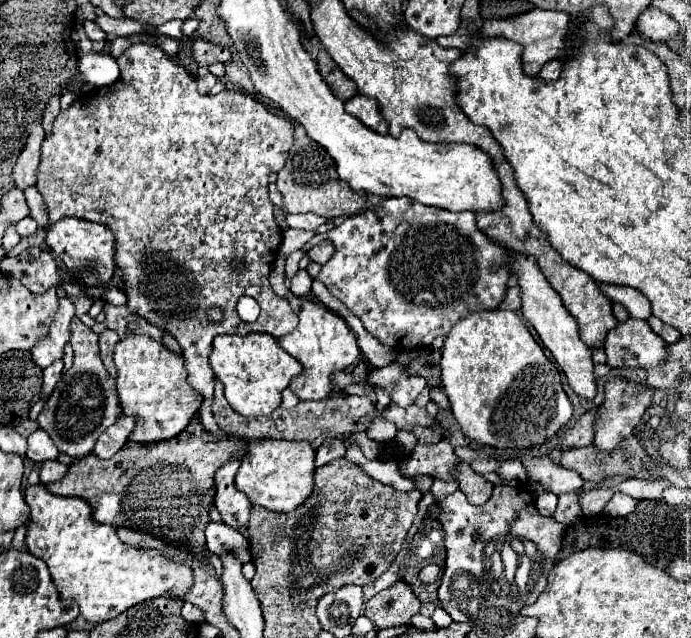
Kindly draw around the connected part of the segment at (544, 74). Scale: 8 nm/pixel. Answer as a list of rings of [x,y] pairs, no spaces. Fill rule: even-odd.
[[[552,60],[548,62],[542,70],[540,70],[540,78],[542,80],[558,80],[560,74],[562,74],[562,68],[564,68],[564,60]]]

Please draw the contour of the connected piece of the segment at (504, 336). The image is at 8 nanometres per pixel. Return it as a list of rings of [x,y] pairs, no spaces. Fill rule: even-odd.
[[[486,310],[474,312],[456,322],[442,346],[442,384],[450,400],[452,414],[458,420],[466,438],[480,446],[528,450],[552,440],[562,426],[572,420],[574,408],[562,390],[560,372],[544,356],[544,350],[534,340],[526,324],[516,312]]]

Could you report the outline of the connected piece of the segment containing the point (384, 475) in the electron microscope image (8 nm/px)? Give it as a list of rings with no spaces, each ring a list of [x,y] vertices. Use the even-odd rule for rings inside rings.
[[[350,448],[346,452],[346,458],[348,460],[354,460],[356,464],[360,464],[374,480],[378,482],[384,482],[384,484],[392,484],[396,486],[398,490],[410,490],[410,488],[416,488],[416,482],[412,480],[406,480],[400,476],[398,472],[398,462],[390,456],[380,456],[378,460],[366,460],[362,456],[362,452],[358,448]]]

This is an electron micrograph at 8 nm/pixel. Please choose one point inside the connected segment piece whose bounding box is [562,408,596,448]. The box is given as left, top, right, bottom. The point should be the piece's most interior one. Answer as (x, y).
(581, 434)

